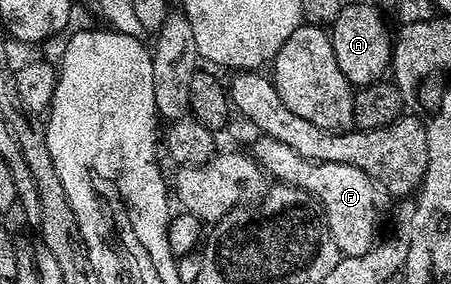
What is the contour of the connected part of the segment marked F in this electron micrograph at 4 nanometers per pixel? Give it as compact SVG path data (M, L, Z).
M263 135L257 136L252 143L251 156L273 182L293 185L309 193L322 210L332 241L338 243L343 256L366 255L366 251L370 251L377 244L376 232L380 229L380 220L388 209L390 197L374 179L366 175L366 171L358 171L358 167L350 167L346 163L308 161L298 155L298 151L286 147L286 143L278 143L278 139Z

